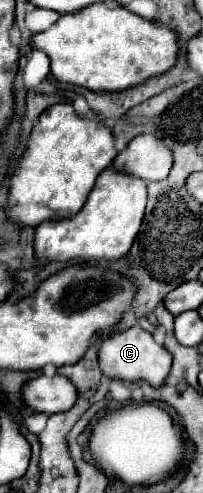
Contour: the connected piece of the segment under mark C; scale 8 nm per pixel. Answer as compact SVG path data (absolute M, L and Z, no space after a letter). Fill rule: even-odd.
M132 326L124 332L114 332L100 342L98 366L102 374L106 374L108 378L118 378L118 380L128 380L128 382L148 380L152 386L160 386L170 372L172 356L164 346L152 340L150 332L142 330L140 326Z

